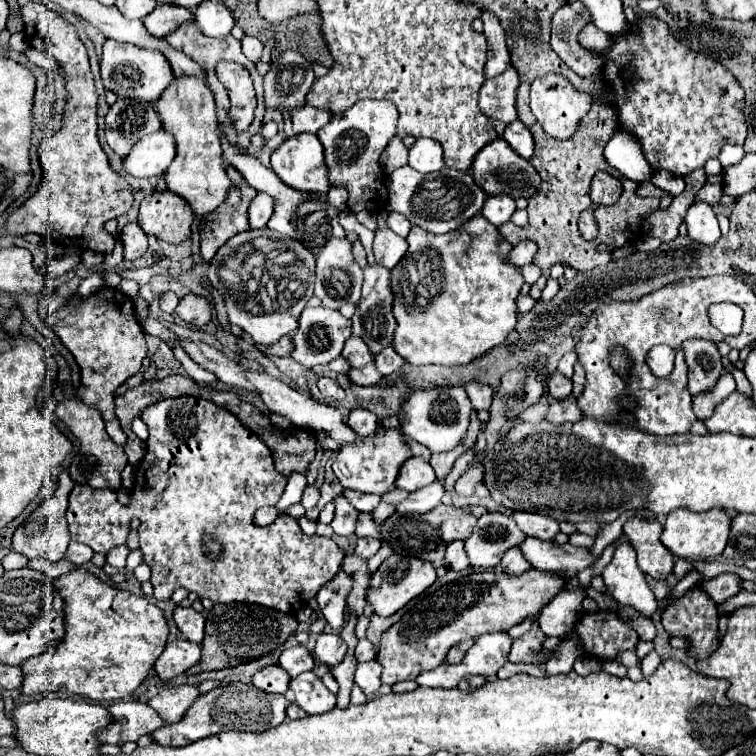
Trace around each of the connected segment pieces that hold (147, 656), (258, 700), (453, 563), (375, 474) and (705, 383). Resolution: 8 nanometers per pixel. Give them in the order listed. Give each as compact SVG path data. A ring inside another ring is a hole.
M74 568L54 584L64 598L66 636L54 650L22 662L22 694L68 692L94 702L114 702L132 694L166 646L164 612L148 598L108 586L84 568Z
M236 682L228 686L218 686L206 694L200 694L200 698L192 704L192 708L184 714L184 718L176 724L162 726L154 738L162 746L188 746L196 740L202 740L206 736L224 732L224 730L244 730L244 732L260 732L268 730L272 726L278 726L286 718L286 706L290 702L282 694L268 694L262 690L256 690L252 684Z
M462 540L448 542L446 554L444 554L444 564L448 568L452 568L452 570L464 570L464 568L468 568L468 556L464 554Z
M378 424L376 432L370 434L364 440L356 440L352 444L342 444L338 458L334 462L334 474L340 480L344 488L370 492L370 494L386 494L398 476L400 466L412 456L410 446L406 444L402 428L390 428L384 424Z
M690 338L682 344L688 364L688 392L700 394L716 386L724 366L718 346L708 340Z

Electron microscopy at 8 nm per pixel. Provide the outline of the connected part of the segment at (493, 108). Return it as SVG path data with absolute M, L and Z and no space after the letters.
M512 66L496 78L486 78L478 100L482 114L486 114L492 120L500 120L504 124L512 124L518 118L516 90L518 90L518 74L516 70L512 70Z

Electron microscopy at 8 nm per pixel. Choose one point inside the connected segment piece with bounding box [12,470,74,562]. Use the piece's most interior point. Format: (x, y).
(44, 534)

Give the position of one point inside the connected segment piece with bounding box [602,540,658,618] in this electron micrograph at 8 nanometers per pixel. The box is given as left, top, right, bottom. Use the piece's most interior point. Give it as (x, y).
(624, 582)

